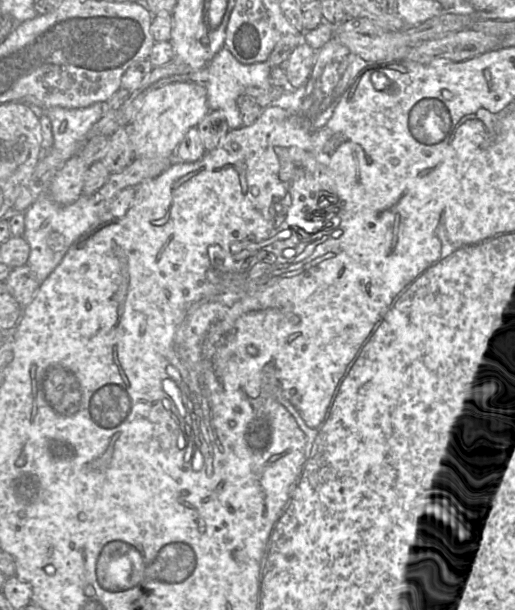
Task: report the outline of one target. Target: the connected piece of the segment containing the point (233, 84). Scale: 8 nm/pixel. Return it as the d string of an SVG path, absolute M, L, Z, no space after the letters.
M223 47L206 67L208 70L208 79L205 82L204 88L206 90L209 111L220 111L224 113L231 129L241 127L237 98L247 88L269 90L272 87L269 82L269 75L273 66L267 62L243 64L228 49Z

